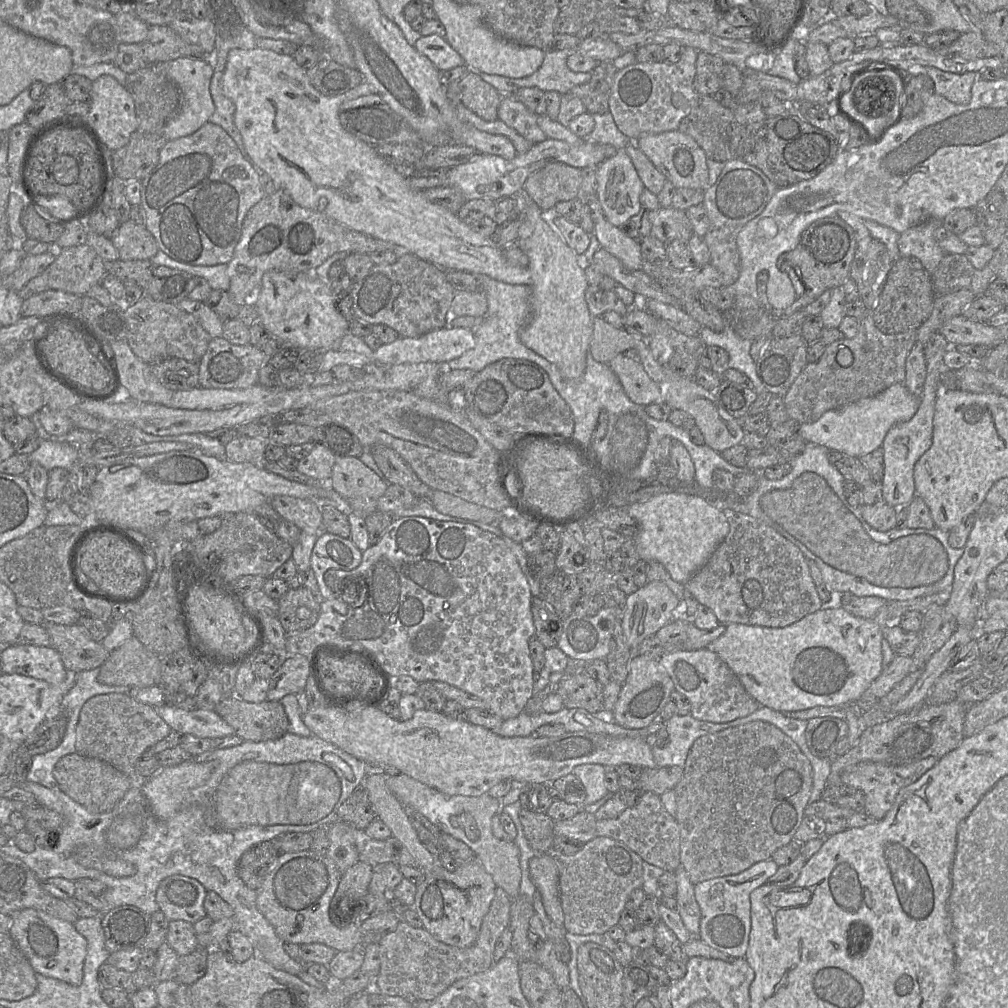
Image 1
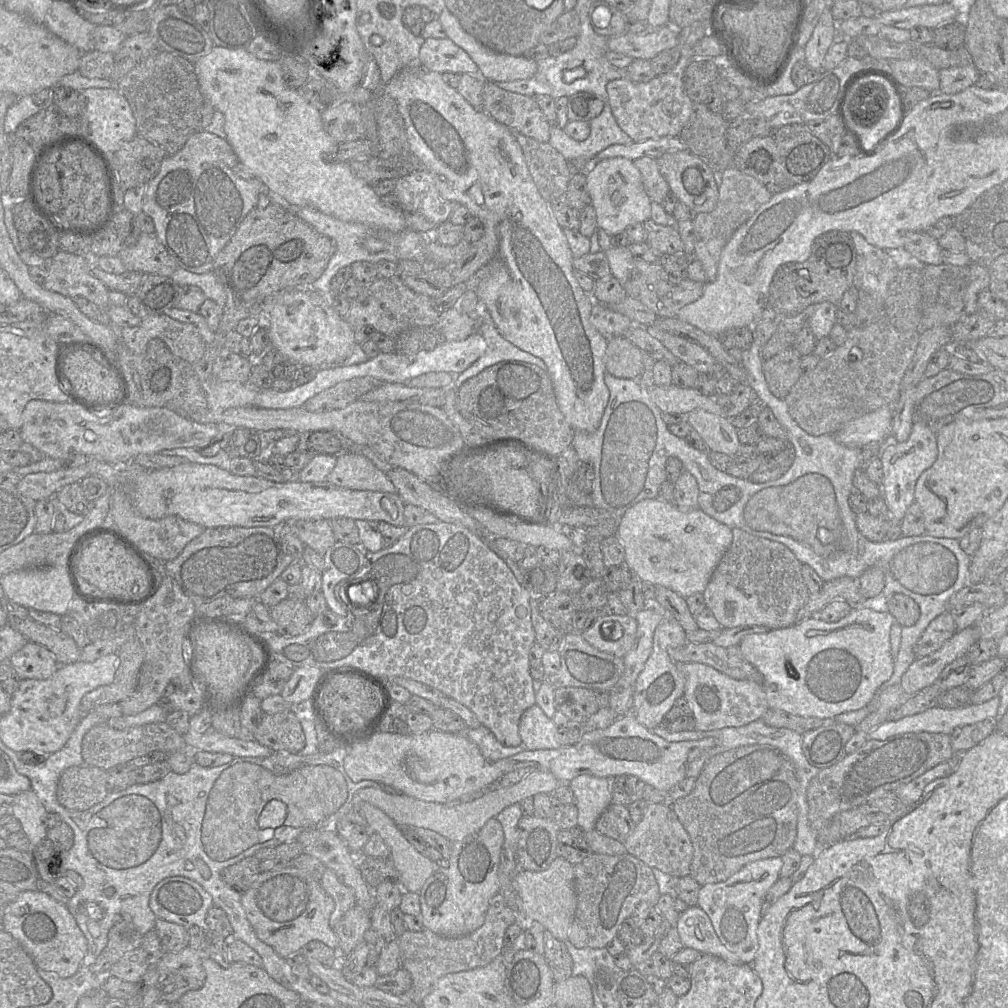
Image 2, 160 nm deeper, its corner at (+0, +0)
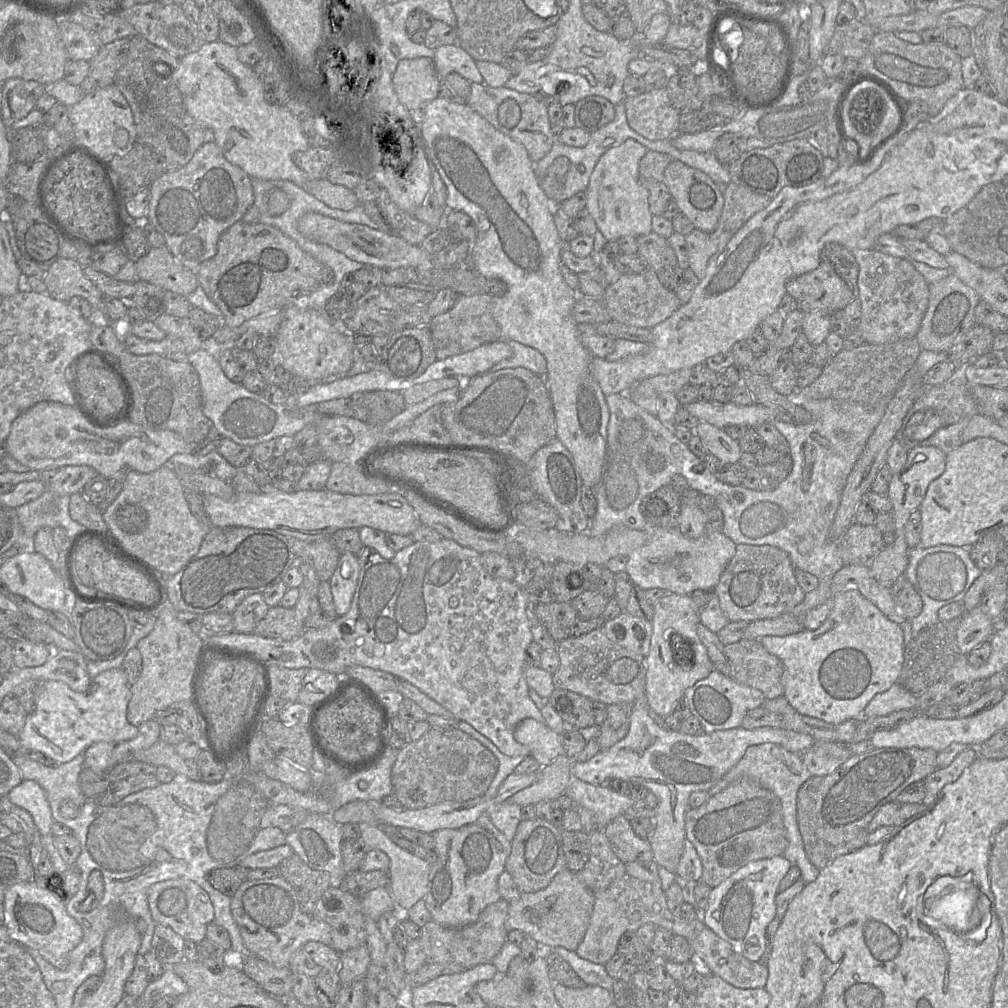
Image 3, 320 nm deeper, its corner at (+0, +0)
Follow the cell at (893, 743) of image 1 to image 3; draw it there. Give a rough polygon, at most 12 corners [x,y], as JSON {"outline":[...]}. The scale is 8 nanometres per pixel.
{"outline":[[873,748],[797,793],[821,870],[867,845],[881,806],[937,769],[930,748]]}

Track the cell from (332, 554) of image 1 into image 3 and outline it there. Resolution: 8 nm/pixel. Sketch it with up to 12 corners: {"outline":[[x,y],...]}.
{"outline":[[341,554],[330,590],[338,616],[348,612],[360,573],[358,556]]}

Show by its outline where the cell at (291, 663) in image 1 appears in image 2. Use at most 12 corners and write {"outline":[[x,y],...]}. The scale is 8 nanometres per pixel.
{"outline":[[294,668],[281,696],[290,704],[310,698],[327,670]]}

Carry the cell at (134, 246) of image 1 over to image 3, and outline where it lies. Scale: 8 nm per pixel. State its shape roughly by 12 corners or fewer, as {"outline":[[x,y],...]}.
{"outline":[[166,246],[135,262],[138,280],[187,297],[195,272]]}

